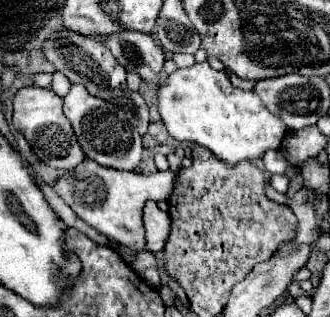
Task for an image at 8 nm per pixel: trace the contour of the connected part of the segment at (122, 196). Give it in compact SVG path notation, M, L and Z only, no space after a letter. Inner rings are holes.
M86 158L72 172L58 176L52 188L86 224L96 228L108 240L142 250L144 248L144 226L142 226L144 202L168 200L174 188L174 174L166 170L166 172L156 172L152 176L142 176L134 172L104 168Z

